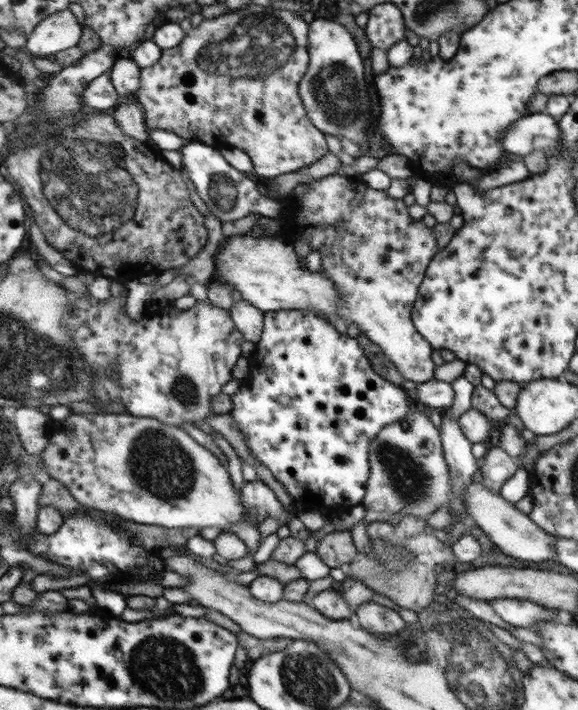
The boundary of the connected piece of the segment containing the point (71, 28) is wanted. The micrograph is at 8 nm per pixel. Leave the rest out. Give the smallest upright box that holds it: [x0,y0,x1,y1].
[26,9,84,58]

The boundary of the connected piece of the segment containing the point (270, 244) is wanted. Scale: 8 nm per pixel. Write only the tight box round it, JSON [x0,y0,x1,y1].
[212,235,339,321]

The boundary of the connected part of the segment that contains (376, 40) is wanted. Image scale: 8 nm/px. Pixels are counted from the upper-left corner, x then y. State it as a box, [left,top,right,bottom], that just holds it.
[363,4,406,51]

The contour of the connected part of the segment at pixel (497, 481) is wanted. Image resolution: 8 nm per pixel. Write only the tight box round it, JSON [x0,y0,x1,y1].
[479,447,518,494]

